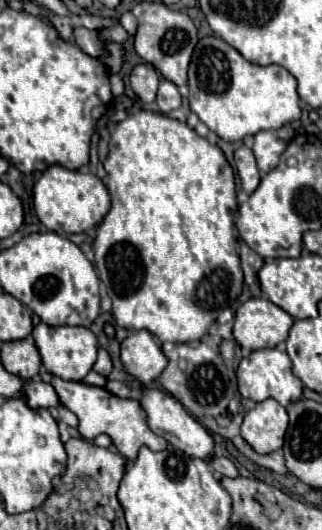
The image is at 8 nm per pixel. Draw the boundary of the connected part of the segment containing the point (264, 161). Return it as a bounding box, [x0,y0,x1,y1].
[253,131,287,173]

